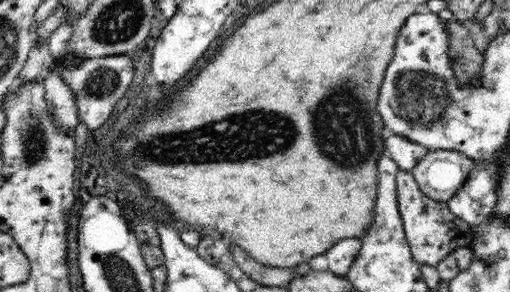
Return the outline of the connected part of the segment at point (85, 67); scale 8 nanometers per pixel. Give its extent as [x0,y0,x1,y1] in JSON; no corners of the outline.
[52,55,133,137]

